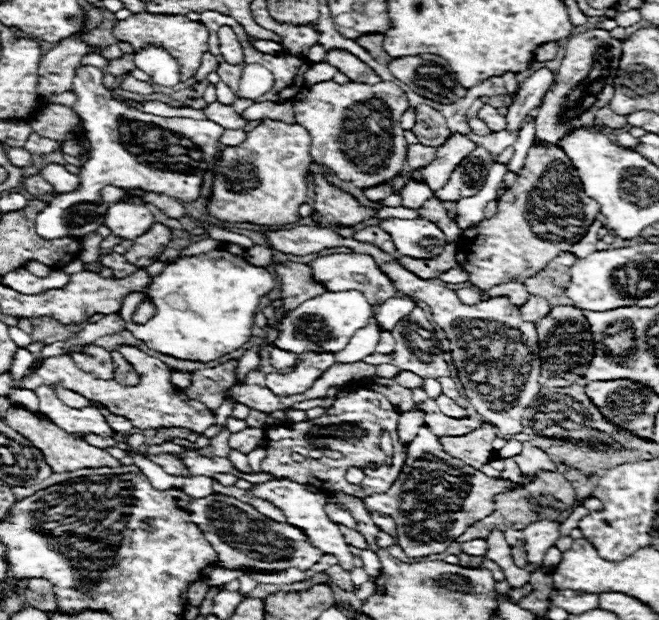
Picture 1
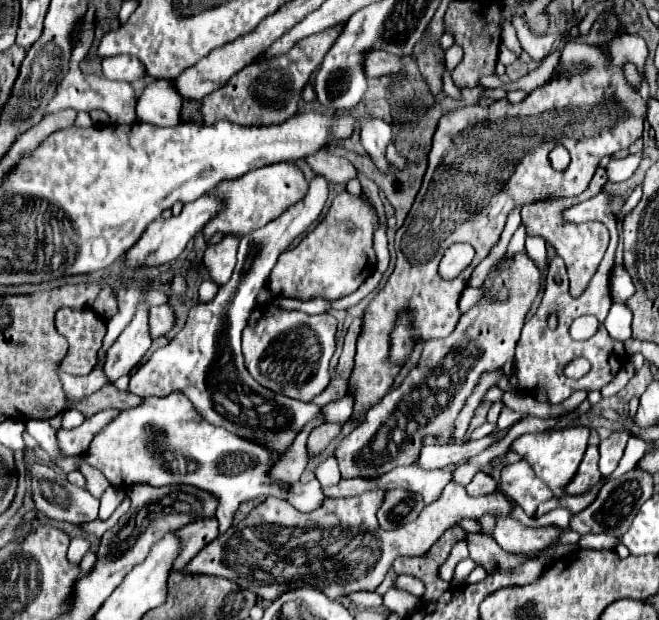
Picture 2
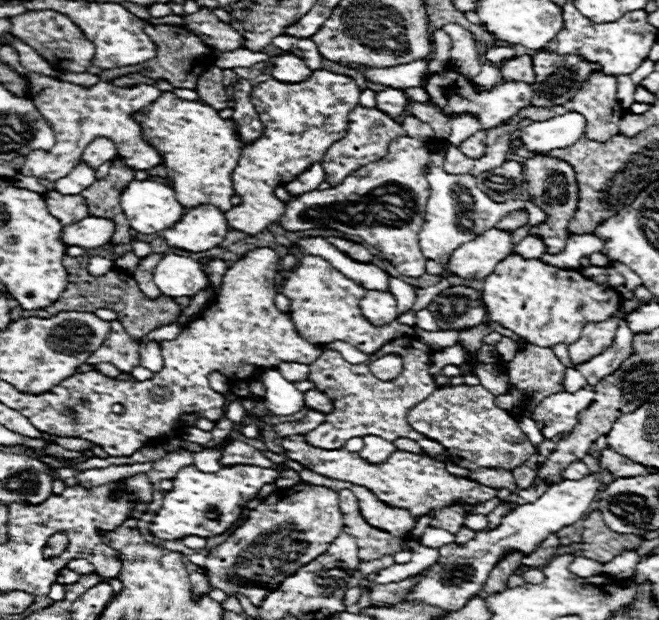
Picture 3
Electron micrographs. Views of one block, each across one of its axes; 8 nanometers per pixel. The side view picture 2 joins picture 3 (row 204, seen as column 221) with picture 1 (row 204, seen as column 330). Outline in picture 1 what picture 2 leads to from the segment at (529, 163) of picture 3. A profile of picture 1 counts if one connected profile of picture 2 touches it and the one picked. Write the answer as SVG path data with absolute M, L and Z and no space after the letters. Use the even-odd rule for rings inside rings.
M532 148L526 160L530 164L500 196L498 212L458 238L456 260L468 272L468 282L480 290L536 276L558 252L570 252L598 218L598 202L584 194L580 176L562 148Z

